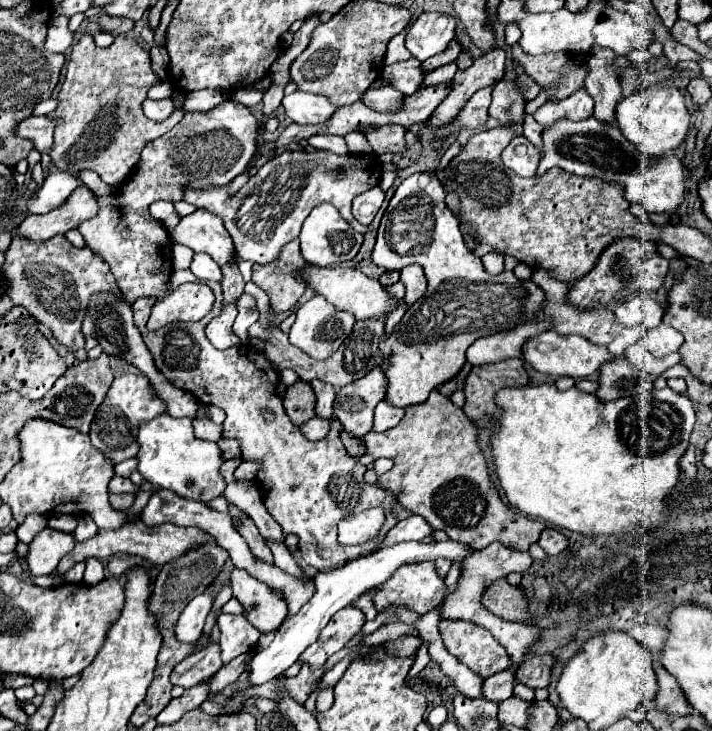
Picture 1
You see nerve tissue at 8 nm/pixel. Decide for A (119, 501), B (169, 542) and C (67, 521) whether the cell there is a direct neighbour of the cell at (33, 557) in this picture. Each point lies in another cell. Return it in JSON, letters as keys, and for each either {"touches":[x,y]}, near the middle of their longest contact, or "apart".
{"A":"apart","B":{"touches":[65,554]},"C":{"touches":[59,530]}}

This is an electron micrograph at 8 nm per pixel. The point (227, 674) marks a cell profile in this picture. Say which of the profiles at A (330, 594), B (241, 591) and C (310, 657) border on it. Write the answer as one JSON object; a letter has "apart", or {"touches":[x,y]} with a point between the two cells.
{"A":{"touches":[248,662]},"B":"apart","C":"apart"}

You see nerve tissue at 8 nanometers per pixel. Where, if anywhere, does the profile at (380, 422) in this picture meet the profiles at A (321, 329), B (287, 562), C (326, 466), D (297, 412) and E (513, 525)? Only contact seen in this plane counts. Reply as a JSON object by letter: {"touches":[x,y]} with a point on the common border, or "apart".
{"A":"apart","B":"apart","C":"apart","D":"apart","E":{"touches":[390,427]}}

